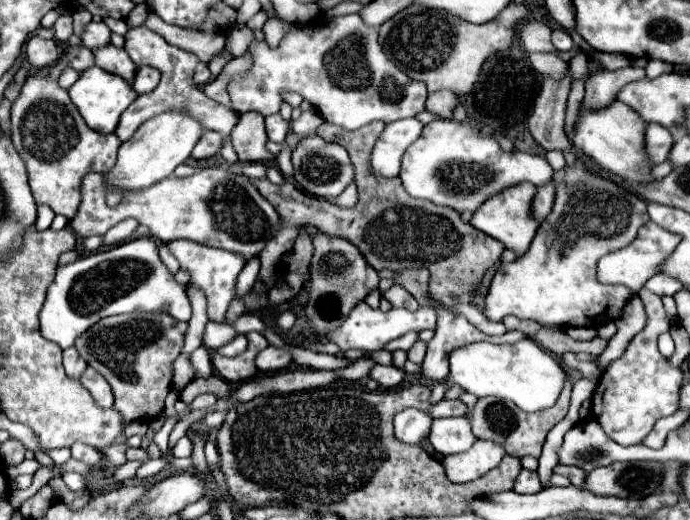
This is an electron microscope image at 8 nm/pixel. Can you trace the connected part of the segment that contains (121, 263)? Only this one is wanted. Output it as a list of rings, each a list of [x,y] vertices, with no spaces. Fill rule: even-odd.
[[[138,238],[60,266],[40,312],[40,330],[46,340],[56,342],[60,348],[70,348],[100,318],[126,312],[160,312],[162,308],[170,314],[174,312],[172,316],[184,322],[192,314],[186,288],[176,282],[174,274],[160,260],[156,242],[152,238]]]

